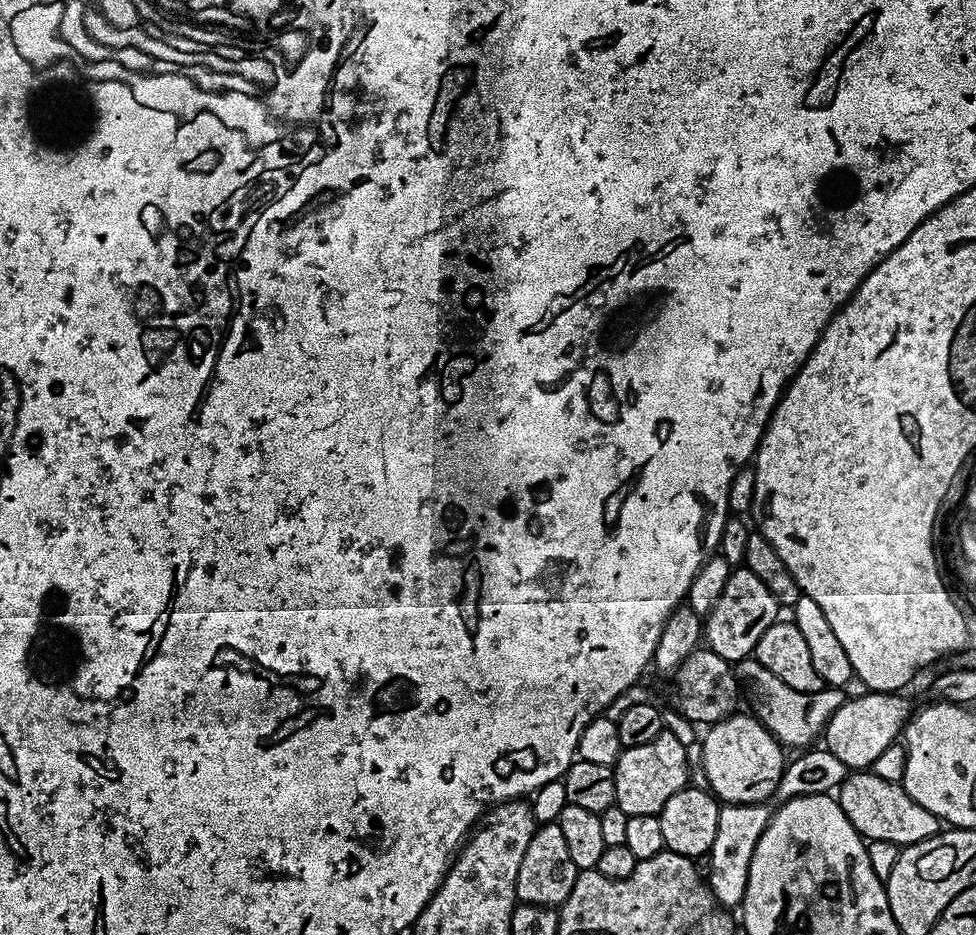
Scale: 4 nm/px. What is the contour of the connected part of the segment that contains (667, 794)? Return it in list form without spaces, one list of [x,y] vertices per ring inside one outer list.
[[[671,730],[660,732],[654,742],[623,749],[612,772],[616,791],[615,807],[622,809],[628,816],[659,816],[662,806],[666,806],[666,801],[690,784],[688,752],[684,749],[683,742]]]

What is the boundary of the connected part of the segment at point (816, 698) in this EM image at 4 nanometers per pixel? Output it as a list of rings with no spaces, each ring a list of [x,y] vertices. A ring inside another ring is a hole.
[[[754,658],[735,661],[734,671],[741,689],[746,693],[746,700],[752,703],[751,711],[756,719],[766,726],[766,730],[770,730],[785,749],[804,750],[813,742],[819,741],[828,720],[840,708],[834,698],[834,688],[825,686],[813,693],[794,690],[794,686],[786,686],[782,678],[777,678],[772,671],[766,670],[766,666],[762,666],[762,662]]]

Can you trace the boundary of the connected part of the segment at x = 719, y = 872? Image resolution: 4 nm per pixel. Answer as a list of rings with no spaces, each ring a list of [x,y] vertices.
[[[724,804],[718,814],[718,834],[714,834],[714,846],[706,857],[706,879],[716,896],[719,907],[725,910],[739,909],[746,894],[746,878],[750,878],[750,860],[754,858],[754,846],[762,838],[773,809],[762,804]]]

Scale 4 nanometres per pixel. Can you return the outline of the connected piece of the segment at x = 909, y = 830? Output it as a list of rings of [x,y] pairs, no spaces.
[[[868,770],[849,773],[836,794],[843,812],[864,839],[892,841],[900,847],[908,847],[934,837],[942,830],[942,821],[914,802],[901,783],[890,782],[874,773]]]

